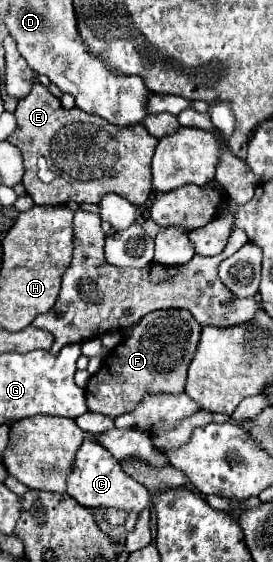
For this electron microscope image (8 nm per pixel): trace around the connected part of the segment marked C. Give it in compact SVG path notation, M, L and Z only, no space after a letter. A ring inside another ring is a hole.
M84 439L82 447L76 453L76 465L68 477L68 491L72 499L76 499L84 507L96 507L96 505L106 505L106 507L116 507L128 511L128 531L134 529L138 515L152 505L146 487L140 483L132 481L122 469L120 463L108 453L106 447L102 447L96 439Z

